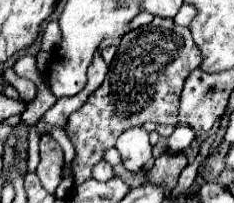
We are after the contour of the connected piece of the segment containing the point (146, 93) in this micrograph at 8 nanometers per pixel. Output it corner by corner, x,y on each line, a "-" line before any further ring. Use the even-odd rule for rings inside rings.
156,16
150,24
130,30
118,46
106,80
88,96
84,106
68,118
66,132
76,148
76,156
72,160
74,182
82,184
92,178
94,164
104,160
104,152
114,146
116,138
124,130
142,126
144,122
176,126
182,82
194,68
200,66
200,62
202,54
194,44
190,30
174,24
172,18

